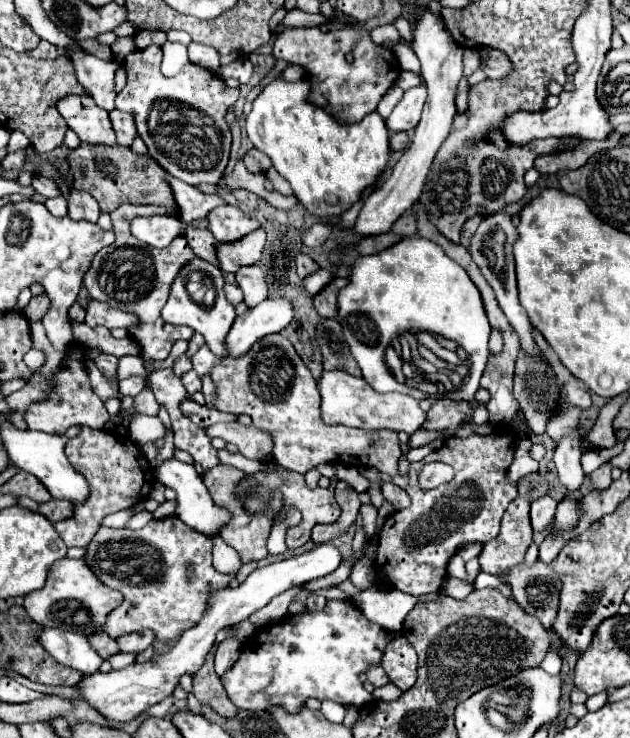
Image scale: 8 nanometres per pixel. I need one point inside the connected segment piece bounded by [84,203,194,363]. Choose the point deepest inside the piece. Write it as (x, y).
(129, 275)

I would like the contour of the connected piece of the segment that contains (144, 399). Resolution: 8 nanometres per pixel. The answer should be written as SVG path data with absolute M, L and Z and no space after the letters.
M146 367L146 385L144 385L144 389L134 397L134 407L136 407L136 411L146 413L146 415L158 415L158 401L154 399L154 393L150 391L150 383L148 383L148 377L150 377L152 371L154 371L154 367Z

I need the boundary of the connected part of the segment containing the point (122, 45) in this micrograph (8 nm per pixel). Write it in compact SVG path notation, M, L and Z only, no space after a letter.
M130 35L130 37L118 37L110 47L112 47L114 59L116 59L118 63L122 63L122 61L124 61L124 57L126 57L130 51L136 51L134 35Z

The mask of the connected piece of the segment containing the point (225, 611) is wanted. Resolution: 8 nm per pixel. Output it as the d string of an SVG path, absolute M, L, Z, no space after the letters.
M322 543L322 545L314 547L312 551L302 553L298 557L290 557L290 559L254 569L240 587L236 587L236 589L226 587L222 591L216 591L216 595L210 595L210 599L208 599L210 609L204 613L200 623L196 627L184 631L182 637L178 639L178 643L174 645L174 649L160 655L158 661L154 661L150 665L148 665L148 661L134 663L130 667L124 667L120 671L110 671L110 673L96 671L94 675L84 677L80 681L80 689L82 689L84 699L88 699L88 703L92 707L96 707L100 713L104 713L108 719L114 719L114 721L134 719L146 707L168 697L184 673L192 675L200 669L200 665L204 663L204 657L210 651L210 647L214 645L216 633L220 629L242 623L244 619L250 617L250 613L258 611L260 607L270 603L276 595L288 591L290 587L298 587L298 585L304 585L306 581L312 581L316 577L332 573L340 565L340 561L342 561L340 551L332 543Z

